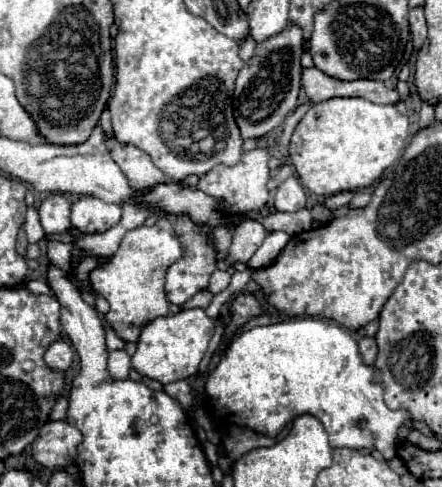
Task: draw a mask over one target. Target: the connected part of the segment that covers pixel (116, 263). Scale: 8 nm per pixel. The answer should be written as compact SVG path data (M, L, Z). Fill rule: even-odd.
M165 218L165 230L155 230L155 228L147 228L147 226L139 226L137 230L129 230L125 234L125 238L121 240L121 246L113 254L113 258L107 264L103 264L99 270L91 272L93 290L111 304L111 310L105 314L105 320L115 328L115 332L125 342L137 342L141 330L149 322L153 322L159 316L167 316L169 314L167 298L165 298L165 290L163 290L165 270L167 270L167 266L177 262L179 256L181 256L181 246L179 246L177 238L173 236L173 224L169 222L169 218Z

